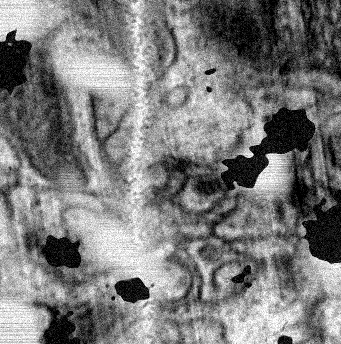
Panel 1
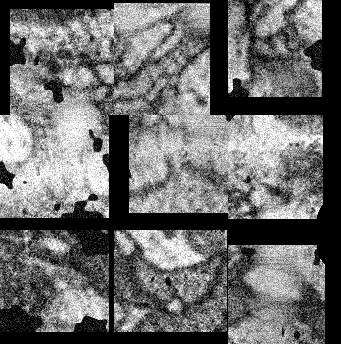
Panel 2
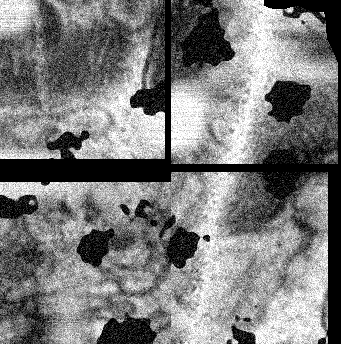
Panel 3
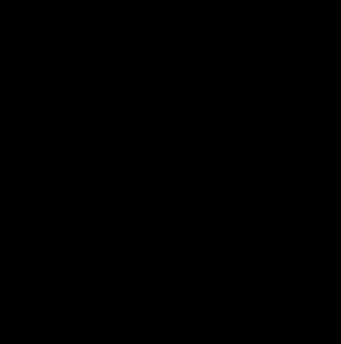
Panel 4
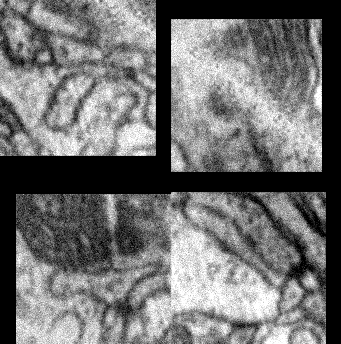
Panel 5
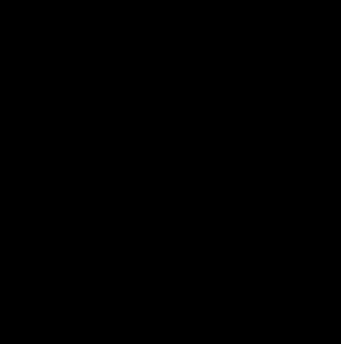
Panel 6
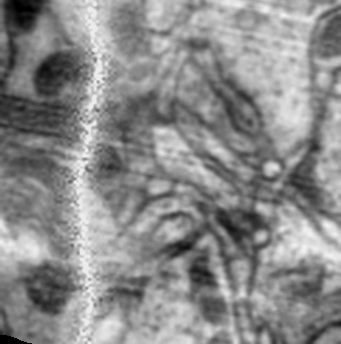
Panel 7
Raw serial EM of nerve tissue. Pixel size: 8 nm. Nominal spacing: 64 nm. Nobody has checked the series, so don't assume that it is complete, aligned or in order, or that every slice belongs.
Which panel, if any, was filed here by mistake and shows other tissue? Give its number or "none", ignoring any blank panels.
2

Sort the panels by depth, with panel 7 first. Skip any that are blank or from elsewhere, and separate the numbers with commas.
7, 5, 3, 1

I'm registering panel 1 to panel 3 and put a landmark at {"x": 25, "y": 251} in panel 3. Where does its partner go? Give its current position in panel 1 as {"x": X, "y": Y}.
{"x": 306, "y": 191}

